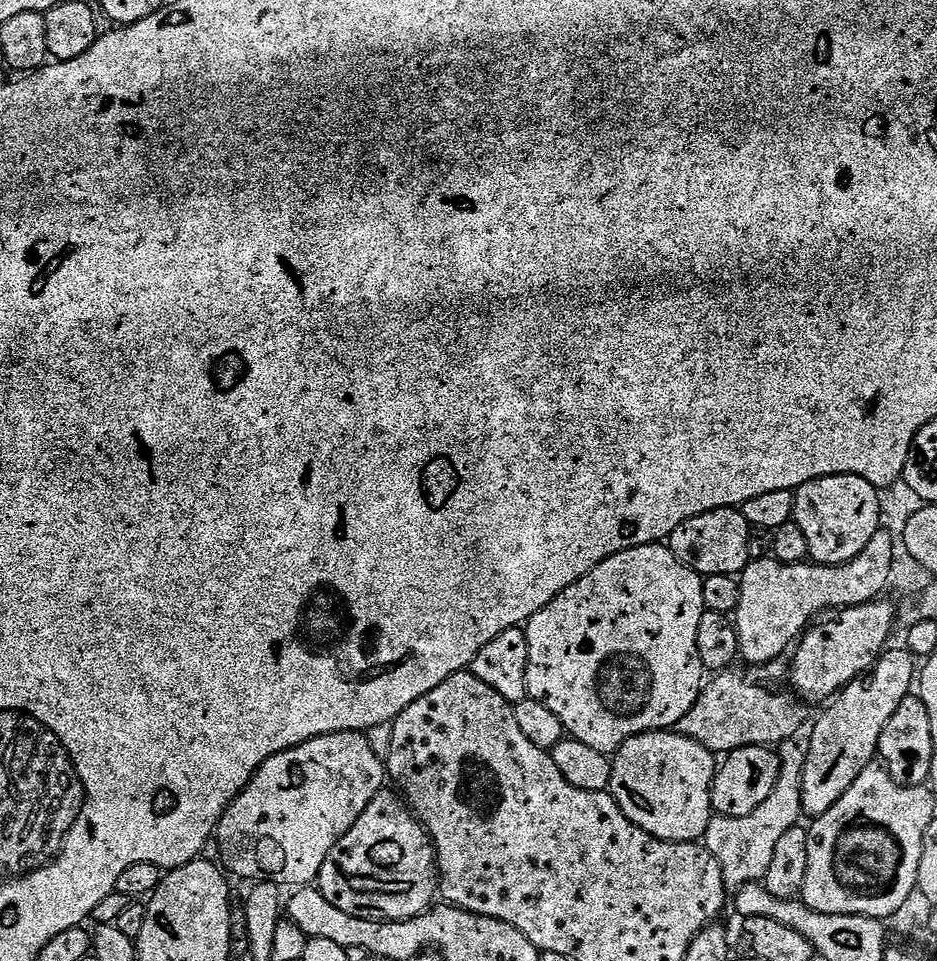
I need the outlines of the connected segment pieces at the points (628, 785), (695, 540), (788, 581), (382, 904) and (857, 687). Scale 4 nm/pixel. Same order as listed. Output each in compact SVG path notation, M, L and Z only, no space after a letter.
M661 730L630 738L611 757L611 762L610 791L630 822L634 822L654 838L668 840L671 844L703 841L714 815L712 779L716 777L718 767L717 757L709 748L686 738L681 732Z
M739 507L715 508L685 520L670 537L670 547L686 567L692 568L700 577L727 576L739 577L749 567L748 529L743 511Z
M877 532L874 540L866 542L866 550L847 564L825 566L805 562L772 568L760 566L756 576L741 575L740 597L734 613L740 656L748 659L747 663L752 666L772 664L775 656L782 655L788 643L790 648L821 614L837 608L852 608L855 604L870 604L883 597L892 562L892 538L893 533Z
M381 790L366 806L366 810L350 826L350 830L326 854L318 877L318 887L326 902L346 910L346 914L357 916L359 920L412 920L433 907L438 896L438 869L436 850L432 837L424 831L423 824L416 819L407 803L399 795L391 796L388 790Z
M903 647L885 651L870 671L844 687L827 705L820 721L812 728L812 741L806 744L806 766L802 774L803 815L815 818L826 814L850 790L866 765L877 759L882 730L914 688L918 660Z

